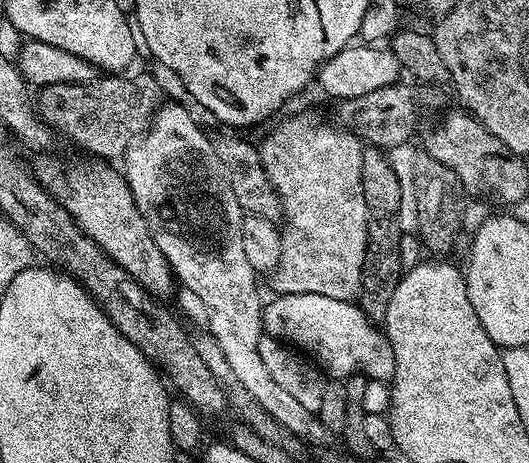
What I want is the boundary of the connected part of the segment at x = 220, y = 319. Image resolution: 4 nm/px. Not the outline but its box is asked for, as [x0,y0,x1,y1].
[125,102,329,443]

